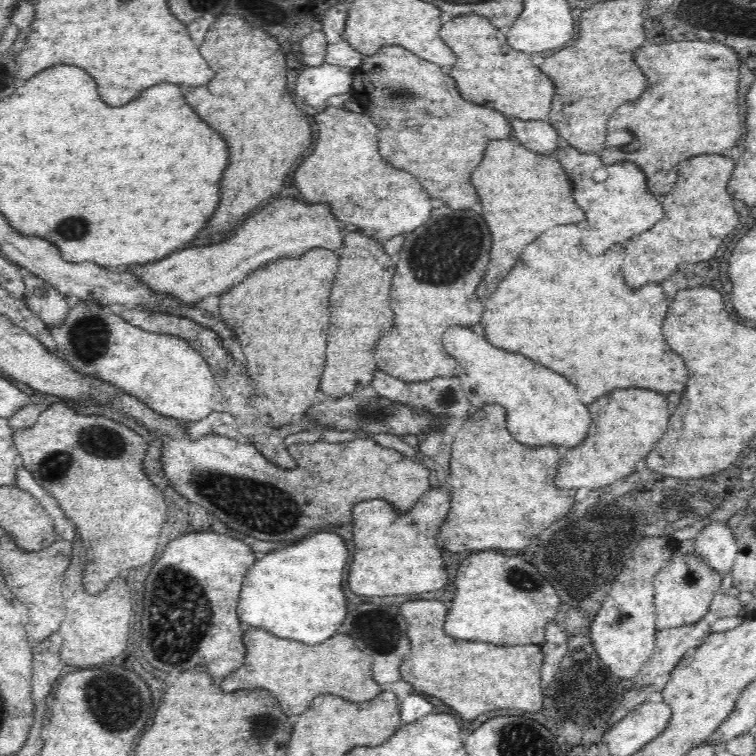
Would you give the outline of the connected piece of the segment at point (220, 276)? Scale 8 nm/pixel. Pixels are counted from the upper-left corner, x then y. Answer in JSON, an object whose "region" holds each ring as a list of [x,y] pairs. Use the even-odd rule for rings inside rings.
{"region":[[[300,197],[296,200],[292,198],[284,198],[284,200],[276,200],[272,204],[268,204],[262,212],[254,214],[252,218],[248,218],[236,232],[232,238],[223,240],[217,244],[210,246],[200,246],[200,248],[190,248],[175,251],[174,254],[169,254],[163,259],[154,261],[153,263],[143,265],[130,265],[130,271],[146,283],[148,288],[152,289],[154,293],[162,293],[170,295],[186,303],[192,305],[200,300],[204,300],[209,295],[221,295],[229,288],[244,282],[256,268],[272,262],[279,258],[296,258],[302,256],[305,252],[312,250],[312,248],[327,248],[334,251],[336,248],[343,246],[344,234],[342,234],[342,222],[338,224],[338,220],[332,209],[326,203],[308,203]]]}

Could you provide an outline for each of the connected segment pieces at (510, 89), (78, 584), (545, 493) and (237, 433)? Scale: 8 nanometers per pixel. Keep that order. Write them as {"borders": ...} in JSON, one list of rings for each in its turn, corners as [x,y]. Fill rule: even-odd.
{"borders":[[[[482,15],[452,17],[442,25],[440,37],[454,51],[457,62],[442,71],[456,81],[464,100],[494,108],[508,119],[548,121],[554,84],[530,62],[528,54],[520,54],[508,46],[504,32],[506,30],[500,30]]],[[[76,550],[72,553],[72,562],[64,576],[63,596],[66,598],[66,620],[60,626],[60,634],[64,638],[60,658],[66,664],[78,668],[92,668],[88,664],[102,664],[108,658],[114,658],[126,650],[128,630],[132,620],[132,594],[124,580],[111,580],[108,588],[99,595],[90,595],[83,586],[82,552]],[[80,554],[80,558],[76,558]]],[[[487,404],[478,408],[470,420],[464,422],[456,440],[452,442],[452,460],[450,460],[450,492],[452,508],[440,528],[440,538],[446,550],[464,552],[464,550],[522,550],[530,544],[532,536],[538,536],[542,530],[552,526],[556,520],[564,518],[578,498],[577,489],[556,488],[554,478],[558,472],[558,462],[563,455],[556,446],[524,446],[512,440],[506,430],[506,408],[500,404]]],[[[220,408],[196,422],[185,422],[188,436],[192,440],[200,440],[200,436],[217,434],[233,438],[242,443],[246,443],[245,435],[238,429],[238,420],[235,420],[230,413],[222,411]]]]}

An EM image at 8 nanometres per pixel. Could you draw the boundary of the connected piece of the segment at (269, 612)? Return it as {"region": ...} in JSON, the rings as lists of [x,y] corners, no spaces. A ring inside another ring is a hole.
{"region":[[[320,532],[284,550],[270,552],[246,572],[238,602],[240,622],[304,644],[320,644],[332,638],[348,612],[342,588],[346,560],[346,544],[332,532]]]}

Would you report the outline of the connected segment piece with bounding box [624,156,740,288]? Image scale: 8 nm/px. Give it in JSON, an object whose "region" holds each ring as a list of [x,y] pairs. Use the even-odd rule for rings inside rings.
{"region":[[[694,156],[686,162],[680,164],[680,172],[678,172],[678,182],[674,186],[674,190],[670,194],[664,196],[664,218],[648,232],[634,236],[632,240],[628,240],[624,244],[626,248],[626,260],[624,260],[624,278],[628,288],[638,288],[642,284],[648,282],[662,282],[666,278],[670,278],[670,274],[674,270],[678,270],[678,266],[684,262],[704,262],[710,260],[716,250],[720,248],[722,240],[738,226],[738,212],[734,210],[734,200],[728,198],[726,192],[726,184],[732,176],[736,162],[728,156]]]}

